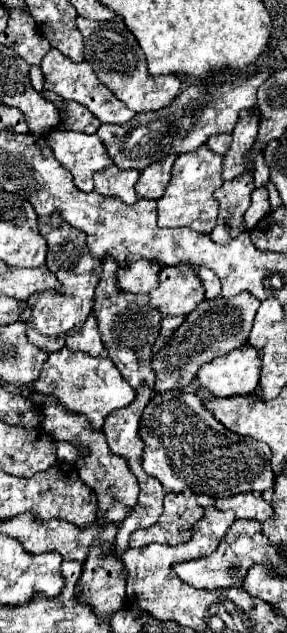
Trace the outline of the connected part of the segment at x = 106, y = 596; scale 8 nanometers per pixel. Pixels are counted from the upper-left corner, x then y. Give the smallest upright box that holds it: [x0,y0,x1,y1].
[79,548,125,616]

